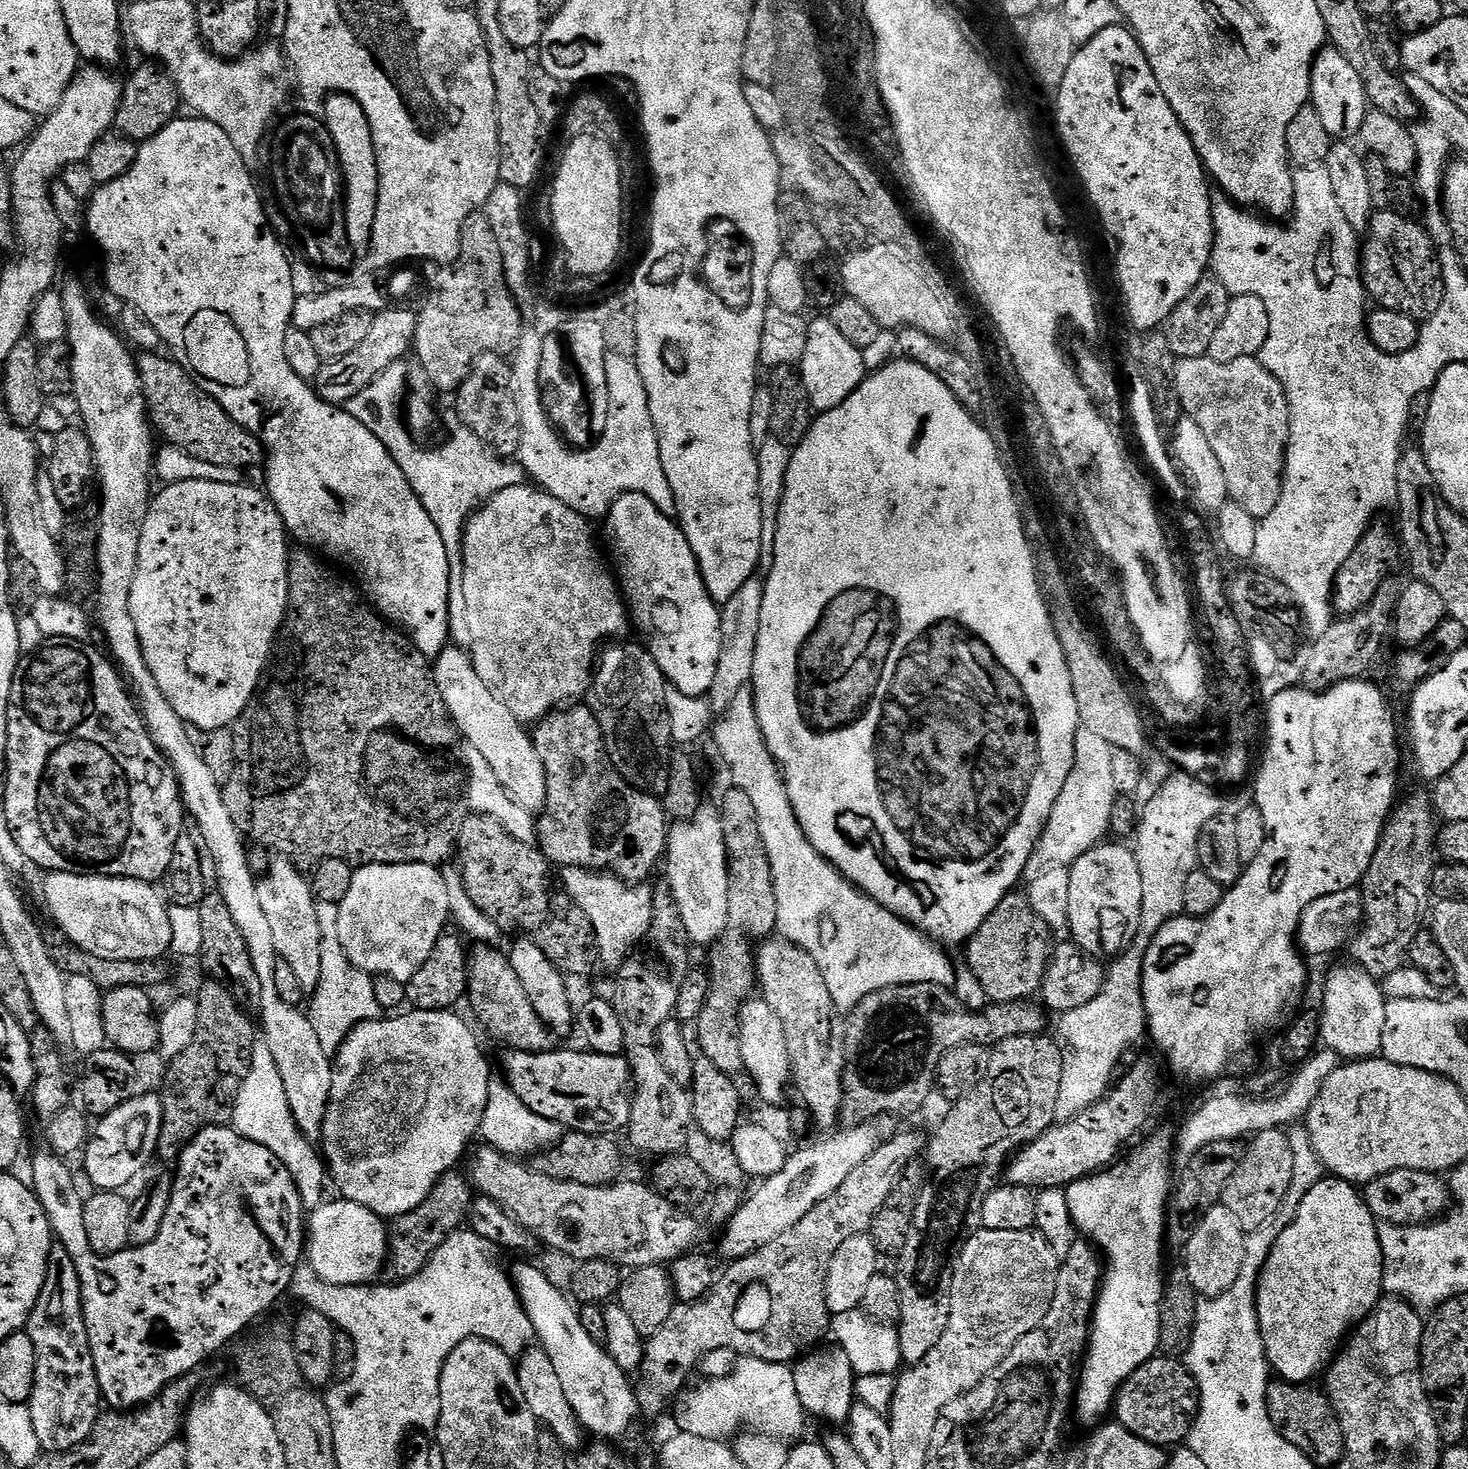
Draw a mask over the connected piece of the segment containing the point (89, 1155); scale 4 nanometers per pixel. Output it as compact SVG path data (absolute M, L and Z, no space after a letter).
M137 1094L129 1098L125 1104L118 1106L110 1114L99 1117L94 1135L83 1149L84 1168L88 1171L88 1180L92 1186L98 1186L99 1191L114 1192L127 1189L127 1184L135 1176L144 1172L144 1167L155 1157L160 1145L164 1111L160 1096L143 1096Z

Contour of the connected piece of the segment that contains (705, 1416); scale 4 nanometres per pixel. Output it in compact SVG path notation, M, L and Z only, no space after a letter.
M743 1356L737 1359L727 1377L699 1382L694 1390L689 1389L683 1395L684 1402L676 1410L675 1427L679 1432L711 1441L725 1441L746 1425L747 1429L776 1439L791 1440L803 1432L808 1421L808 1414L800 1402L793 1369L789 1365Z

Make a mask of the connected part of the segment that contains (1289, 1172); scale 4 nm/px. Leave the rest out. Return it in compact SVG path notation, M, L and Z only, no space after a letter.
M1279 1128L1268 1129L1253 1135L1250 1142L1252 1145L1247 1145L1234 1178L1226 1182L1222 1201L1230 1214L1234 1214L1238 1222L1242 1222L1245 1230L1262 1226L1266 1218L1274 1218L1290 1190L1290 1180L1294 1178L1294 1153L1290 1150L1287 1131Z

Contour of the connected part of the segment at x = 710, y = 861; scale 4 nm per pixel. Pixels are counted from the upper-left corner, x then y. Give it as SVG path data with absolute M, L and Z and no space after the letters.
M701 806L694 818L673 823L668 830L666 865L668 864L667 887L672 889L672 897L678 906L678 914L684 923L684 930L689 941L703 946L711 946L721 939L723 932L729 931L728 911L728 851L724 841L724 821L720 819L715 807Z

